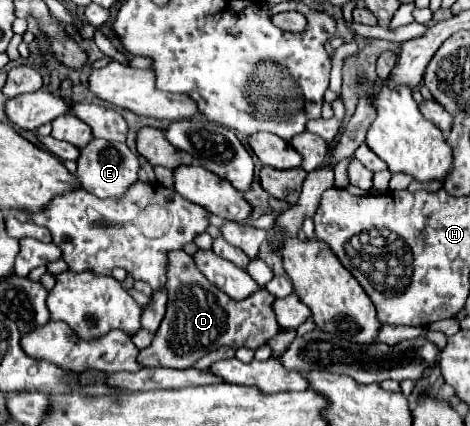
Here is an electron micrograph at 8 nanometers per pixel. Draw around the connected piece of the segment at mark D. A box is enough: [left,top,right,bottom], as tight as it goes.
[139,252,281,368]

